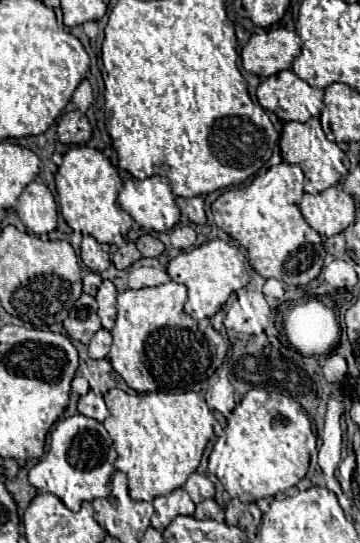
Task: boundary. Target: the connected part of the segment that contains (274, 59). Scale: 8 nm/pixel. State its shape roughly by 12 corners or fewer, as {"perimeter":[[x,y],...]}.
{"perimeter":[[285,28],[253,34],[243,68],[259,78],[289,70],[301,38]]}

